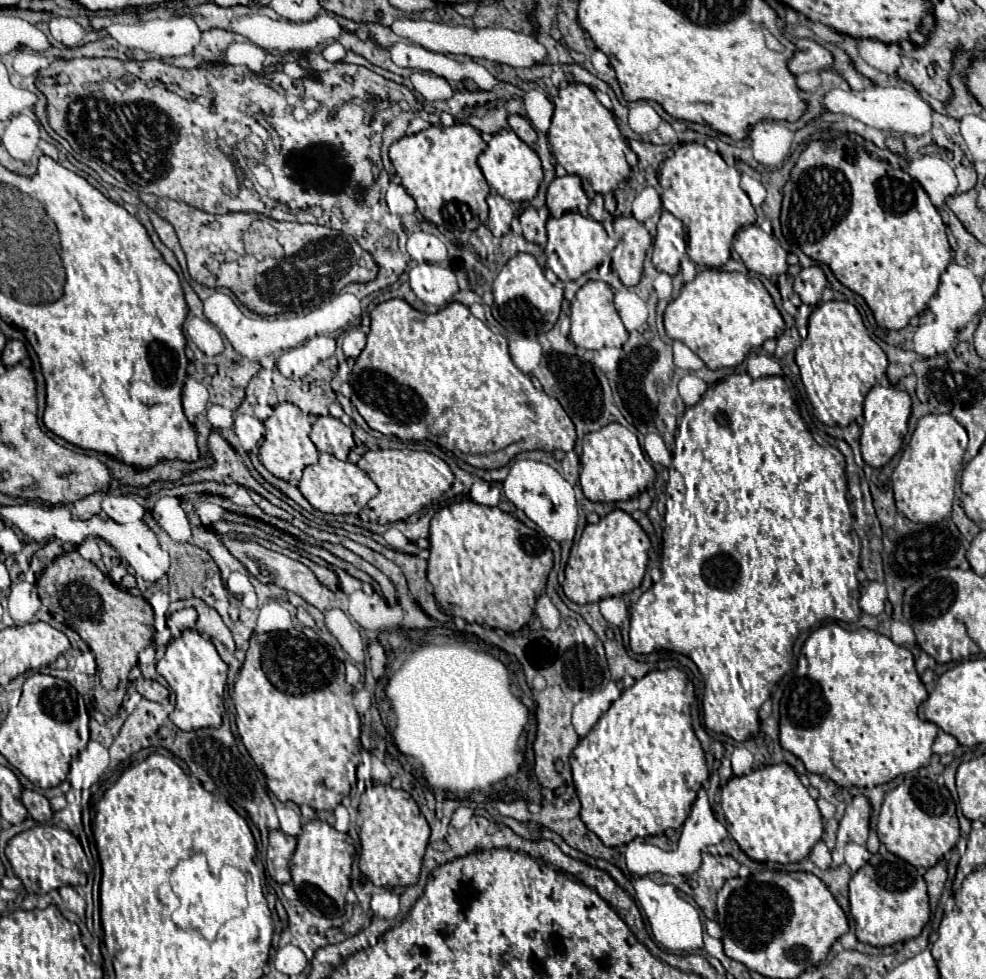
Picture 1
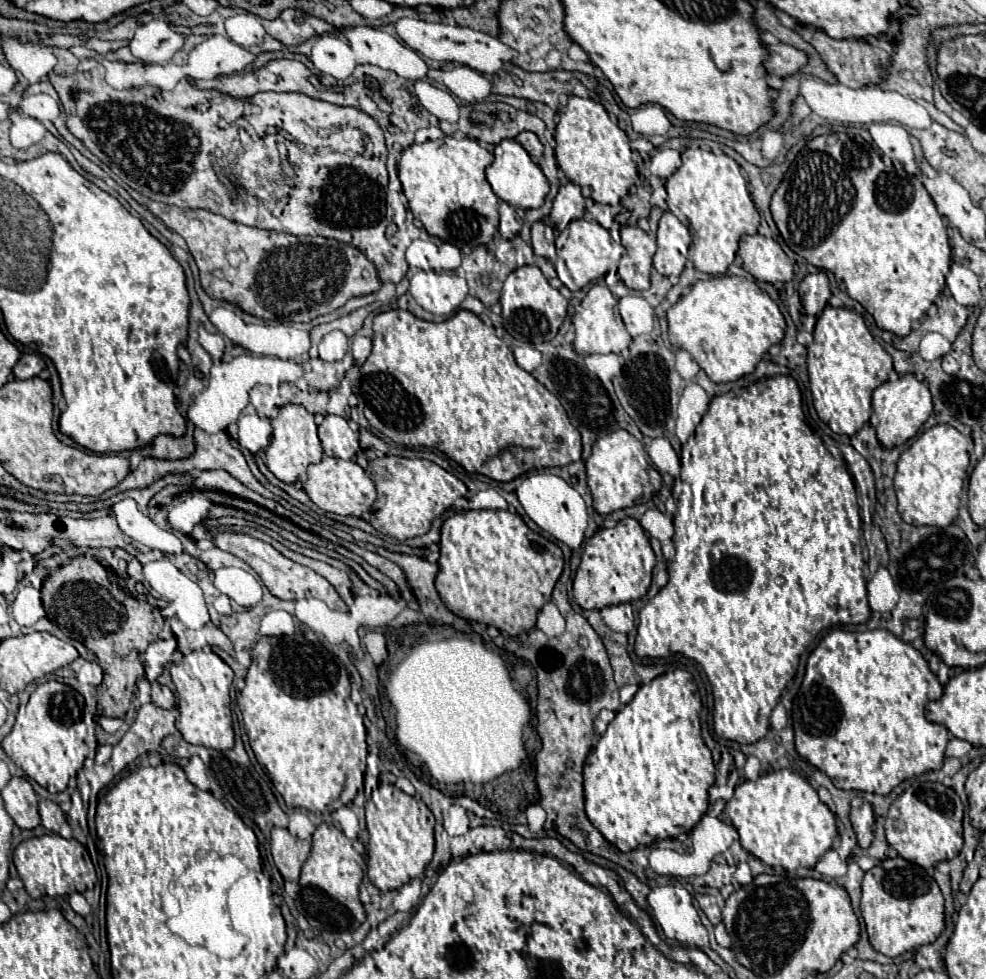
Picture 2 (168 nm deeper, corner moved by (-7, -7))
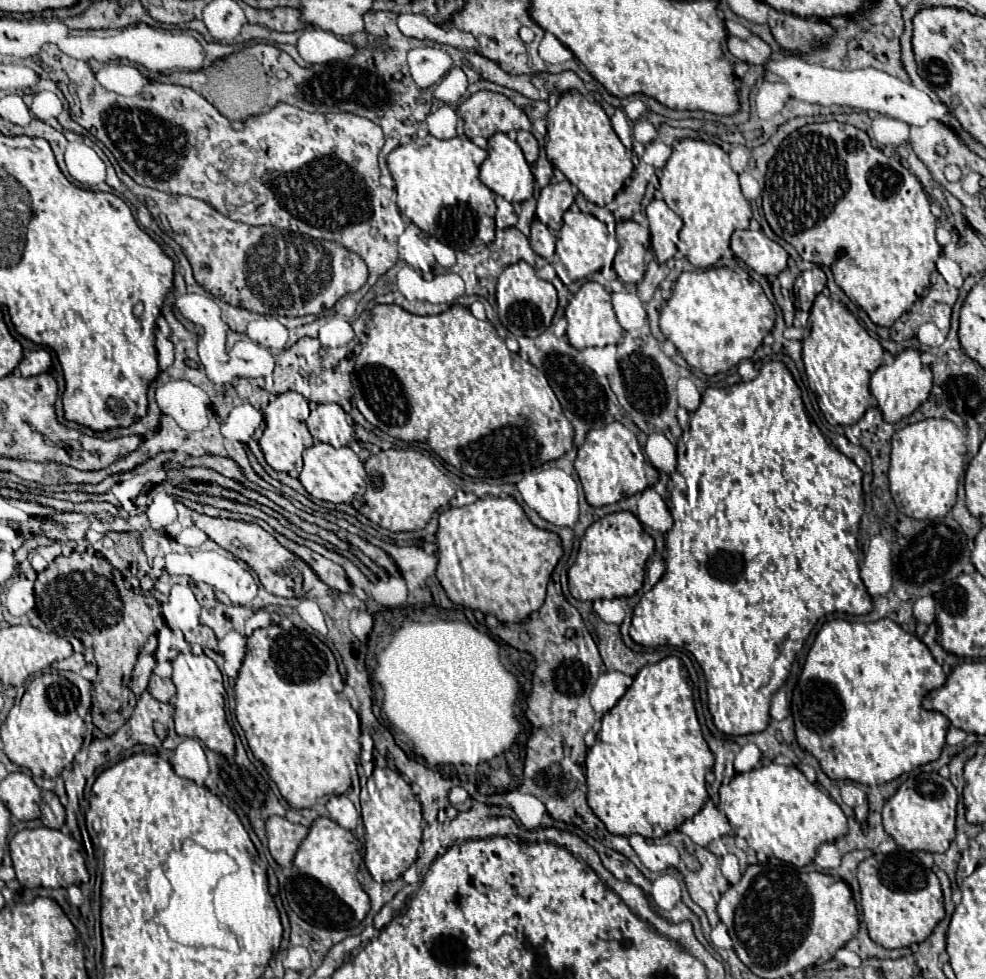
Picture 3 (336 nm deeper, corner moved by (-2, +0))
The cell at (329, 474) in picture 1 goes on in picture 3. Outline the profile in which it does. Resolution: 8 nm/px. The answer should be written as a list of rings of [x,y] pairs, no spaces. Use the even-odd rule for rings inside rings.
[[[316,442],[312,448],[304,450],[304,468],[298,476],[302,486],[312,498],[326,500],[332,504],[352,504],[366,492],[366,472],[360,458],[348,448],[332,448],[330,444]]]

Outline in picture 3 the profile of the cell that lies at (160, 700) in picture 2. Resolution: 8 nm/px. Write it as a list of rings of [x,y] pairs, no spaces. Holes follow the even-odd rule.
[[[152,674],[150,676],[150,684],[148,684],[148,692],[160,702],[170,702],[170,698],[176,692],[176,688],[174,688],[170,678],[160,678],[160,676]]]

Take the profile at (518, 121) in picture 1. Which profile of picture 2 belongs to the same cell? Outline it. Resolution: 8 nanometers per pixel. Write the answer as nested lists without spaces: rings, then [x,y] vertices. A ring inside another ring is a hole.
[[[523,131],[517,135],[517,141],[523,145],[523,149],[537,161],[541,155],[543,155],[543,145],[539,141],[539,137],[535,133],[529,133],[529,131]]]

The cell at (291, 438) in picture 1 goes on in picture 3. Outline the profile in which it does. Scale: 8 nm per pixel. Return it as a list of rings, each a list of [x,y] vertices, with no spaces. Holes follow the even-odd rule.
[[[284,392],[276,396],[264,410],[264,420],[266,420],[266,430],[260,438],[260,448],[264,452],[266,462],[276,470],[276,472],[300,472],[302,470],[302,452],[314,444],[314,438],[310,436],[306,428],[306,418],[308,418],[308,402],[304,396],[298,392]]]

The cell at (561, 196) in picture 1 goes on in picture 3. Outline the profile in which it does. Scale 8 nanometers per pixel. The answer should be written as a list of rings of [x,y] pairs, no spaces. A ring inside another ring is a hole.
[[[568,180],[552,182],[548,184],[538,198],[536,216],[542,224],[546,224],[552,230],[558,230],[562,226],[562,214],[574,204],[574,192],[572,184]]]

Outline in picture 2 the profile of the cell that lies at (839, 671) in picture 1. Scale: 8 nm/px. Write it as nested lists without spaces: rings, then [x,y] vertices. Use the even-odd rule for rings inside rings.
[[[829,631],[809,655],[805,679],[793,701],[795,747],[811,765],[827,773],[837,789],[887,795],[901,781],[943,767],[949,729],[925,719],[925,705],[941,695],[943,685],[923,655],[891,631]]]

